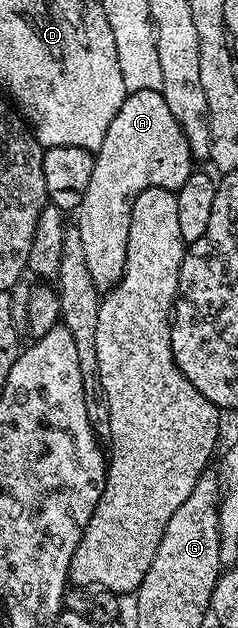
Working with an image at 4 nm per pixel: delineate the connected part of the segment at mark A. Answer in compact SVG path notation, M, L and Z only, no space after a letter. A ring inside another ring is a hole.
M139 89L128 94L121 109L117 109L117 117L109 121L109 133L105 133L105 141L101 141L94 156L89 193L85 193L85 201L81 201L77 209L77 226L89 277L93 277L93 285L97 285L100 292L106 293L119 284L125 269L131 200L150 187L178 191L191 176L193 160L189 141L185 141L185 133L181 125L177 125L169 105L165 105L165 97L159 89Z

